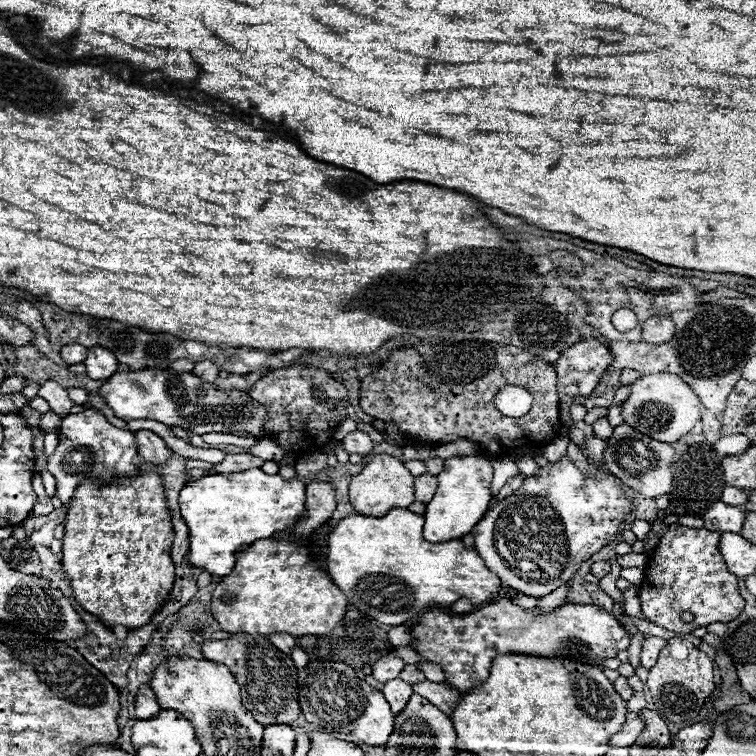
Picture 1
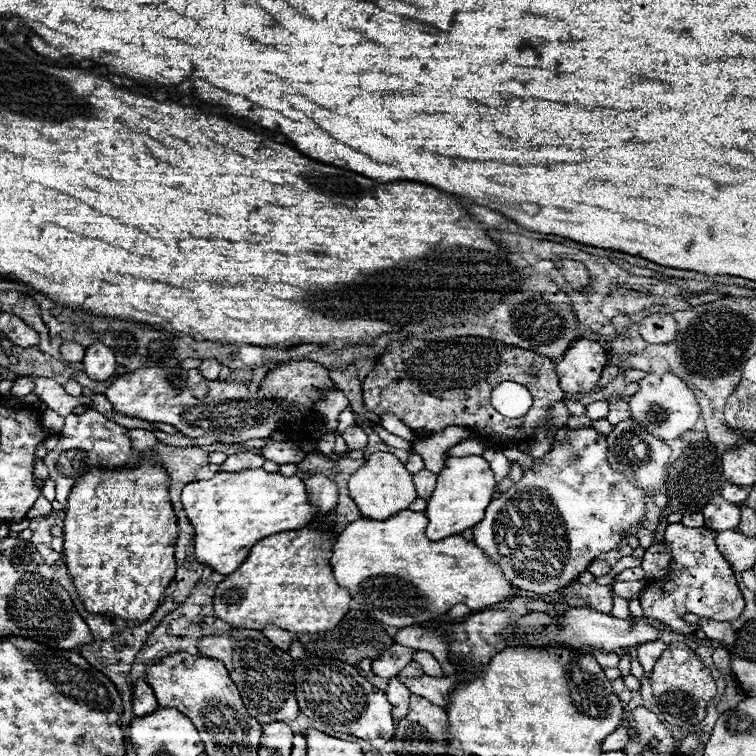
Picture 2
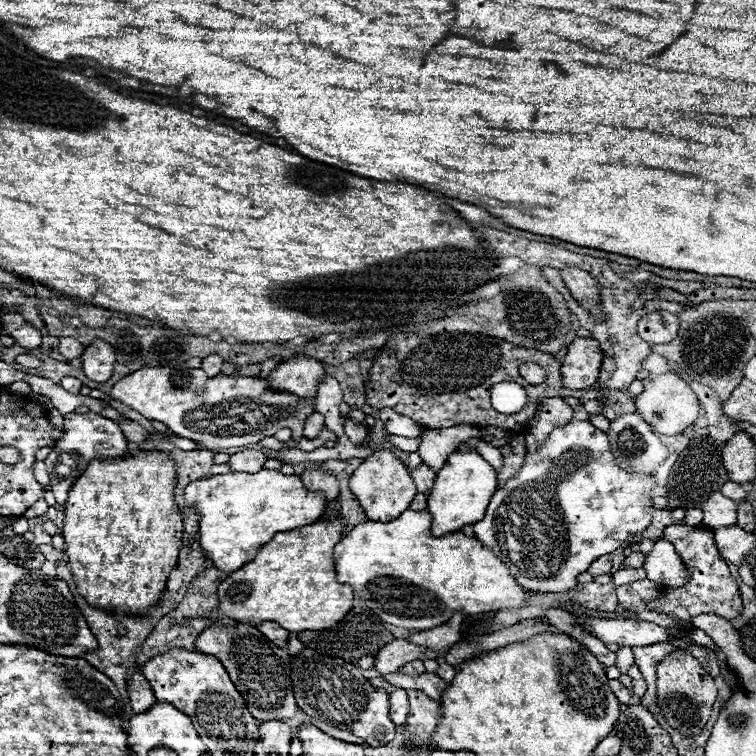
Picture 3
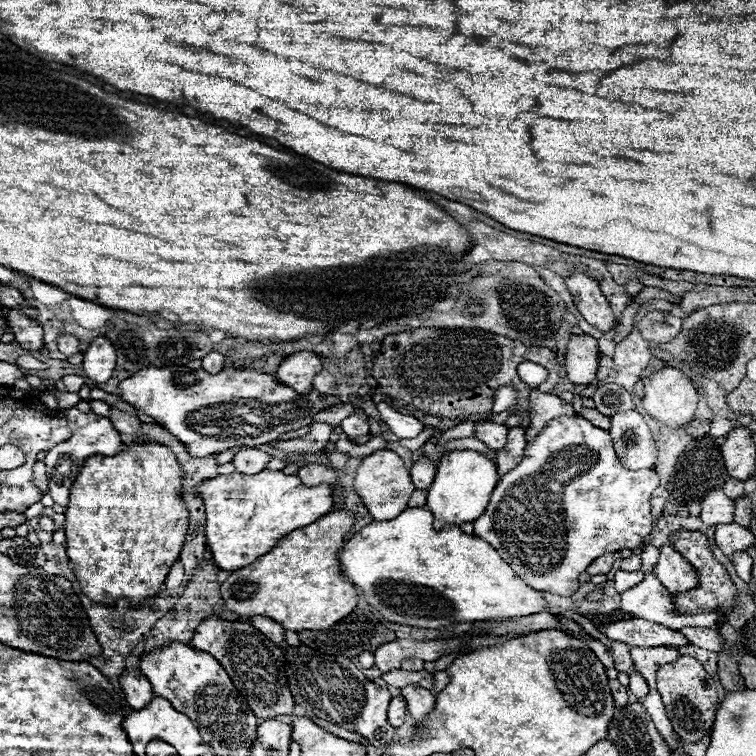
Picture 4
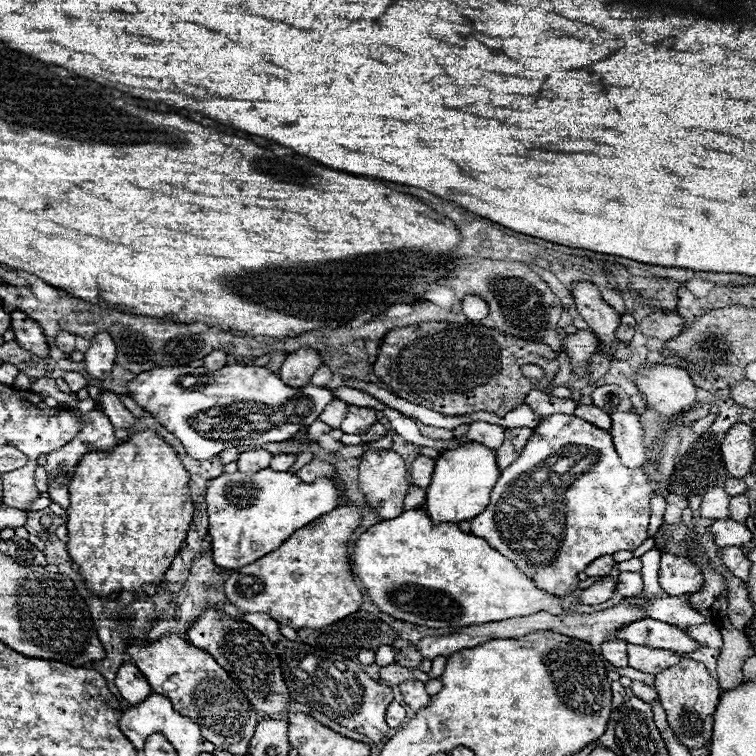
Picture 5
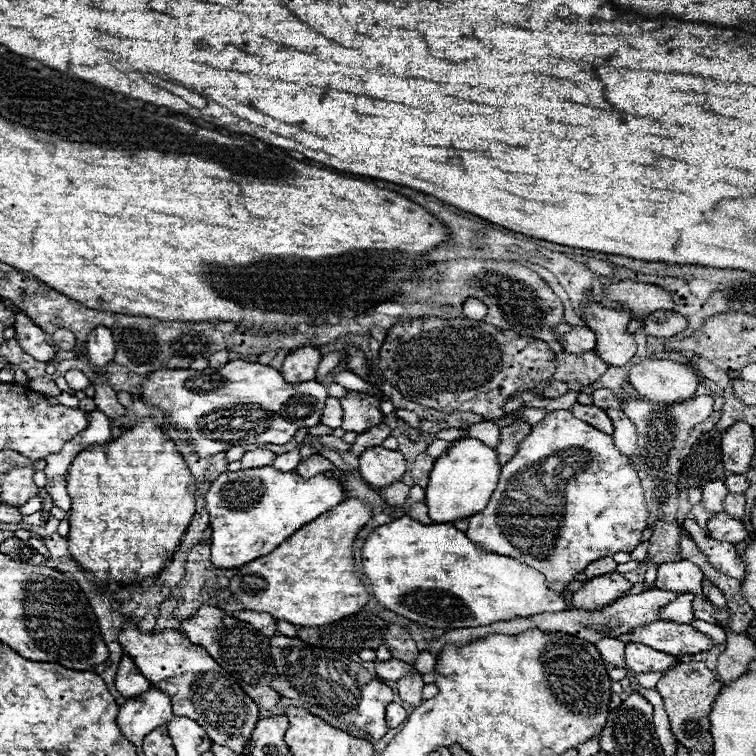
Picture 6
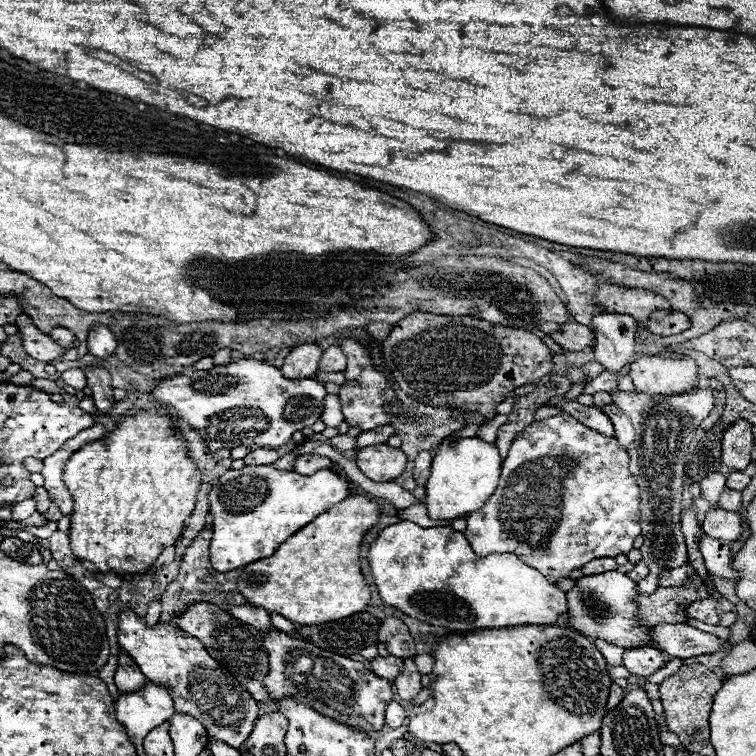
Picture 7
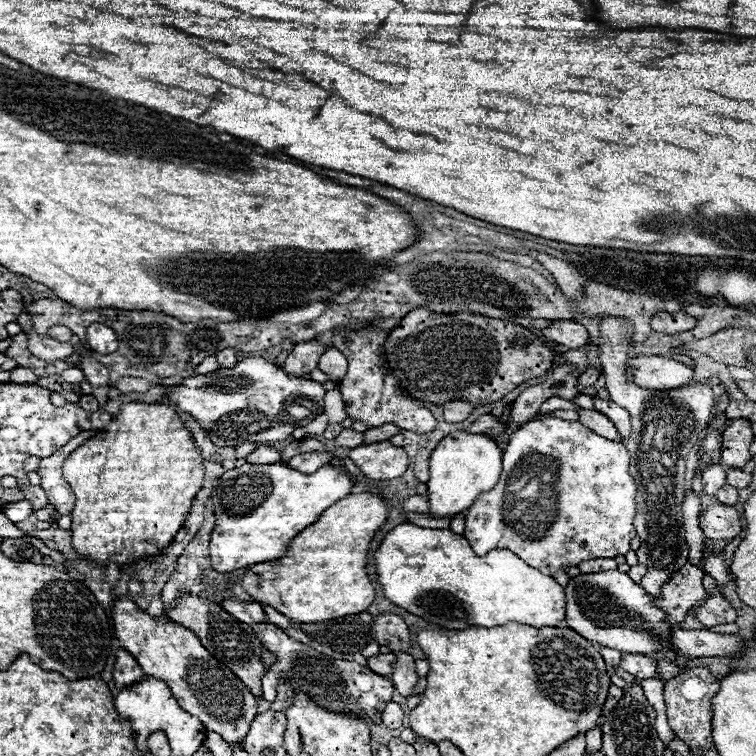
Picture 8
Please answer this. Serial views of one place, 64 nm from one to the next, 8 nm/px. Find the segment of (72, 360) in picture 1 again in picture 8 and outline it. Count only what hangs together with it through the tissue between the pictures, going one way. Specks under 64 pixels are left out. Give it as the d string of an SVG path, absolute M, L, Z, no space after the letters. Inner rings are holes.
M52 326L48 330L48 336L58 340L58 342L70 342L70 336L72 336L72 330L68 330L66 326Z

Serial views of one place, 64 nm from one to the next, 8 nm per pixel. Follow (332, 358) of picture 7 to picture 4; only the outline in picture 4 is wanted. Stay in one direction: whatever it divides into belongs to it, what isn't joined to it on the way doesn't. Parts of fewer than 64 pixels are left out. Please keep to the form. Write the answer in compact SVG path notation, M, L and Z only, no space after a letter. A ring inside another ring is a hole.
M322 370L320 374L316 374L314 378L314 388L318 388L318 392L322 392L324 396L338 396L338 390L336 390L336 382L334 382L334 376L326 370Z

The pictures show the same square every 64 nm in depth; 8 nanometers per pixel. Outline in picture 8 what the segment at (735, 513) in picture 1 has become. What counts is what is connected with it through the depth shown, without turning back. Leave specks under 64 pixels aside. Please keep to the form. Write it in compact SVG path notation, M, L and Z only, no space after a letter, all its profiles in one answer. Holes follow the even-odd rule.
M720 464L710 466L702 474L702 484L704 484L704 494L706 496L716 496L716 492L726 484L726 470Z

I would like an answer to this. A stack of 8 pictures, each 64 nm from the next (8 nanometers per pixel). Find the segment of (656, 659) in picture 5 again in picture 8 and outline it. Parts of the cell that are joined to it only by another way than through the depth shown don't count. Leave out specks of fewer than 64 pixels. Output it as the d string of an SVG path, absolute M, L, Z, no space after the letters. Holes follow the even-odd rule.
M622 654L620 668L634 674L638 680L656 678L656 658L644 654Z

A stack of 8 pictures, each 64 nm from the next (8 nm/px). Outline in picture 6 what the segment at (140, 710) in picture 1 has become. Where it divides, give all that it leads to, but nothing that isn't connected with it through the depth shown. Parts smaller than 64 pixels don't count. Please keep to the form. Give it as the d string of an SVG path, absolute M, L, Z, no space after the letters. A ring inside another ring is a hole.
M124 656L120 662L118 674L116 674L116 690L124 698L136 698L146 690L150 690L150 682L138 672L138 666L128 656Z

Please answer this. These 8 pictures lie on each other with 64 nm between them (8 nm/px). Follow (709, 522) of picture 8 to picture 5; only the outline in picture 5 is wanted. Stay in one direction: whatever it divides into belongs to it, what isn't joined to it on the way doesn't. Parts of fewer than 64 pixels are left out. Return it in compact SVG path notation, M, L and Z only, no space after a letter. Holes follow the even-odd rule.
M716 520L712 524L712 534L714 534L714 542L718 544L718 548L742 546L752 540L750 530L744 524L738 524L734 520Z

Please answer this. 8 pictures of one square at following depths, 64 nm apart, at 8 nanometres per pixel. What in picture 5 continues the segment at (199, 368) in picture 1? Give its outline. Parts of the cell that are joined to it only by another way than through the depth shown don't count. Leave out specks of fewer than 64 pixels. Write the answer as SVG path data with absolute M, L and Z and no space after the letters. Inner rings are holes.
M210 352L204 358L204 368L208 368L208 370L218 370L224 364L226 364L226 354L224 352Z

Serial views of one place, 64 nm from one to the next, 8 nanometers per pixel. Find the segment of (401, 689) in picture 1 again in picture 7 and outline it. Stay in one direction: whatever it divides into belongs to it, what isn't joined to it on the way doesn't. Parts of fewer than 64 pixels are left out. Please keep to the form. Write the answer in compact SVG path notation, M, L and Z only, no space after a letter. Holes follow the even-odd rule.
M390 702L386 708L386 724L390 728L398 728L398 726L402 726L404 718L406 718L406 710L398 702Z

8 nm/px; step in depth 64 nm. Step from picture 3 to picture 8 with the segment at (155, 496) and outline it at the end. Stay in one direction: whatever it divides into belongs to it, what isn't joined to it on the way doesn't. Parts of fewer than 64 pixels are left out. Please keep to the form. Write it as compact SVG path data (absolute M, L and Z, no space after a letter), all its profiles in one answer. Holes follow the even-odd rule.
M138 402L124 404L122 410L120 410L120 414L112 418L110 426L104 428L94 440L86 440L86 442L82 444L82 448L74 450L74 452L68 456L66 464L64 464L64 478L68 480L68 484L72 486L72 490L74 490L74 494L76 494L76 504L74 504L74 510L72 510L72 514L70 514L70 516L72 516L72 528L70 528L70 530L72 530L72 546L74 546L74 550L76 550L80 556L86 556L86 558L98 562L100 566L108 566L108 564L124 566L124 564L128 564L128 562L134 564L134 562L140 562L140 560L144 560L144 558L154 558L154 556L158 556L166 546L172 544L174 536L178 534L178 530L182 528L184 520L188 518L190 508L192 508L192 500L196 498L198 490L202 488L202 476L204 476L204 468L202 468L200 452L196 450L190 432L184 428L182 420L180 420L178 414L172 410L172 406L168 406L168 404L138 404ZM126 548L128 548L128 554L130 554L132 558L126 560L126 562L114 562L114 558L120 556Z

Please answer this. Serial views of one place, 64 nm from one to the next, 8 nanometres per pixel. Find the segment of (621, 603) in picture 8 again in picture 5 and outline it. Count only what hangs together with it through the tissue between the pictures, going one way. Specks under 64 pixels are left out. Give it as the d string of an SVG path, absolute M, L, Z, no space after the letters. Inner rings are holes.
M606 576L606 578L602 578L600 582L596 582L594 586L586 588L586 590L580 594L580 602L582 602L582 604L590 604L590 606L600 604L600 602L606 602L608 598L612 598L616 584L618 584L618 578Z

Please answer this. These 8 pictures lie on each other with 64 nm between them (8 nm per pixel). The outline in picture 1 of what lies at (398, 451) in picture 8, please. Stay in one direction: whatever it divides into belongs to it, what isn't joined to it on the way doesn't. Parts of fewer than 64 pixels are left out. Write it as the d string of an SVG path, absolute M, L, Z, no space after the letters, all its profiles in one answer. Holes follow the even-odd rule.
M376 454L350 482L350 502L358 514L382 516L392 508L408 508L414 502L414 476L404 462L390 454Z

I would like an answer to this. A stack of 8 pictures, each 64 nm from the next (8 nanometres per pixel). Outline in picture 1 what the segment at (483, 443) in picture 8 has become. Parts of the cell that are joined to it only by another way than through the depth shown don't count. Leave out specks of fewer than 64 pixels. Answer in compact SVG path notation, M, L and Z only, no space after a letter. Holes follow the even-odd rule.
M482 456L448 458L444 462L444 470L438 474L438 490L434 498L426 504L424 540L436 544L436 542L448 542L470 534L474 524L478 524L488 510L490 480L492 480L490 460Z

